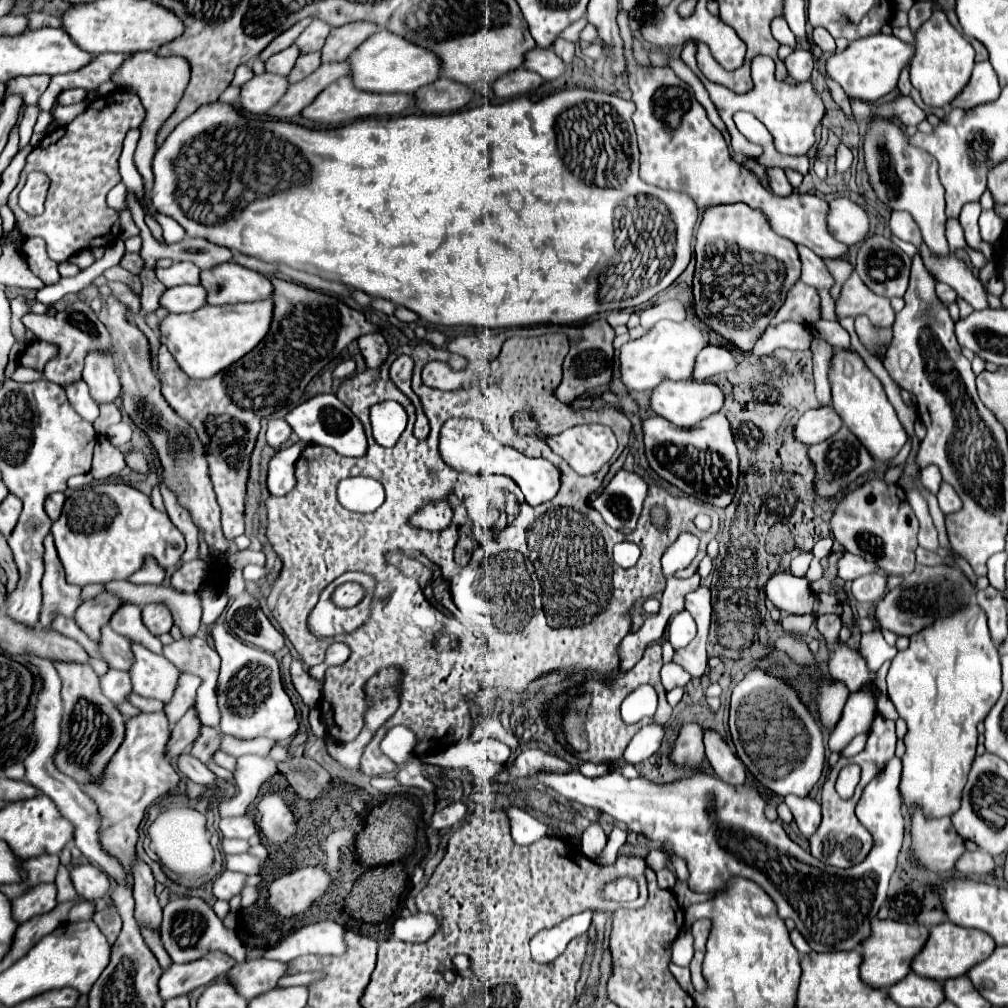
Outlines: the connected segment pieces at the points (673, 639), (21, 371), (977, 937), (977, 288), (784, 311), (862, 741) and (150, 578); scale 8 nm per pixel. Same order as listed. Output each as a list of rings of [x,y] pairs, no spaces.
[[[684,609],[680,611],[672,621],[670,621],[670,627],[668,627],[668,639],[672,643],[674,649],[680,649],[680,647],[686,647],[694,637],[696,637],[696,623],[692,619],[692,615]]]
[[[16,367],[14,373],[10,375],[12,379],[20,381],[20,383],[26,383],[26,381],[38,381],[42,377],[42,373],[34,371],[34,369],[24,369],[24,367]]]
[[[946,921],[946,923],[940,923],[930,929],[930,939],[928,939],[926,947],[922,949],[922,953],[916,957],[912,969],[918,975],[938,979],[938,981],[946,981],[950,977],[960,977],[966,971],[970,971],[970,967],[974,967],[974,963],[980,963],[982,959],[986,959],[986,955],[990,955],[990,951],[994,951],[994,945],[996,945],[994,939],[990,939],[990,935],[986,935],[984,931],[958,927],[958,925]]]
[[[922,245],[920,249],[920,255],[928,267],[928,271],[942,283],[950,285],[960,299],[968,301],[974,311],[982,311],[982,309],[988,309],[988,297],[986,297],[986,291],[982,287],[982,283],[966,269],[966,265],[956,259],[954,255],[948,255],[948,257],[936,257],[928,251],[926,245]]]
[[[798,281],[786,297],[786,303],[780,307],[780,311],[770,321],[772,325],[778,325],[782,321],[798,321],[802,325],[812,325],[820,319],[818,315],[820,299],[814,287],[806,287],[802,281]]]
[[[862,733],[856,739],[852,739],[852,743],[844,749],[844,757],[852,757],[852,755],[860,753],[864,749],[864,745],[866,745],[866,739],[868,739],[868,733]]]
[[[146,557],[146,563],[142,565],[142,569],[138,569],[134,575],[130,575],[130,583],[162,583],[166,577],[166,569],[158,567],[158,563],[154,563],[154,559]]]

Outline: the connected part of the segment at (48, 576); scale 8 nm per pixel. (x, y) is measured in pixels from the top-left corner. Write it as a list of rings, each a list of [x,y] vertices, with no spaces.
[[[52,535],[44,539],[44,579],[42,579],[42,595],[44,595],[44,607],[40,613],[40,627],[48,627],[54,613],[62,613],[66,617],[74,615],[78,609],[78,603],[82,603],[82,589],[68,585],[64,579],[64,569],[62,563],[56,555],[56,547],[52,541]]]

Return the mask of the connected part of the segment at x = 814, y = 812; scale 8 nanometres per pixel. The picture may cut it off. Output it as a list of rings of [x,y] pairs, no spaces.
[[[796,795],[784,797],[784,803],[790,807],[800,833],[806,839],[808,835],[814,835],[820,823],[820,805],[810,797],[796,797]]]

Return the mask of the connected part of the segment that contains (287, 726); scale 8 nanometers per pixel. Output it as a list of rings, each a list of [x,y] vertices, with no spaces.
[[[220,623],[214,625],[212,637],[216,643],[216,651],[222,659],[216,689],[218,707],[222,713],[220,731],[226,735],[234,735],[238,739],[252,739],[252,737],[268,737],[272,741],[290,739],[298,729],[298,721],[292,701],[282,687],[276,657],[258,647],[242,643],[238,637],[230,635]]]

